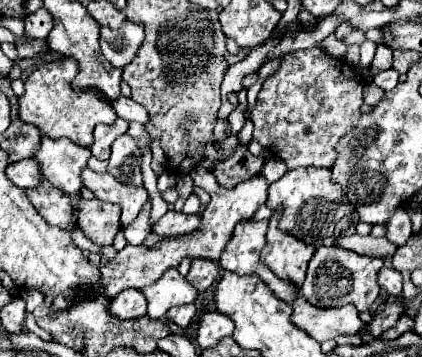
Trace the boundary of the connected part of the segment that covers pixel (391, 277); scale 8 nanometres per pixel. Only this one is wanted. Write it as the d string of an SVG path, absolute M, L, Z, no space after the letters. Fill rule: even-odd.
M385 267L385 271L379 273L379 285L383 289L387 289L389 295L401 297L401 291L403 291L403 275L399 271L395 271L395 269Z

